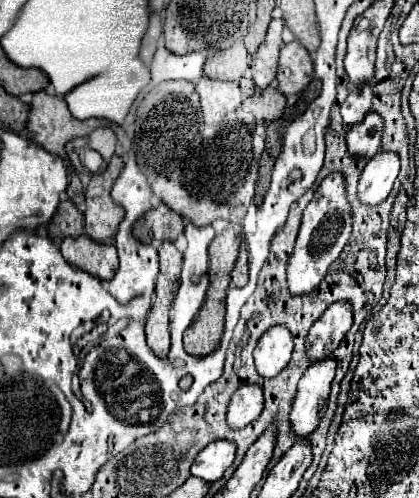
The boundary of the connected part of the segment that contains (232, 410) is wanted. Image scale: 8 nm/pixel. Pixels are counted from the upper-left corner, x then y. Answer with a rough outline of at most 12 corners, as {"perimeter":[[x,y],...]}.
{"perimeter":[[258,384],[240,386],[228,406],[228,424],[244,428],[264,408]]}

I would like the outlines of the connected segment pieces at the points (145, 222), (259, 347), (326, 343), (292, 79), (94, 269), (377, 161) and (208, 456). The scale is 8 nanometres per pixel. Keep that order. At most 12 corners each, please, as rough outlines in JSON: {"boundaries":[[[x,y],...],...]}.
{"boundaries":[[[164,204],[148,210],[134,236],[144,242],[174,242],[184,218]],[[266,330],[254,348],[256,370],[276,376],[292,358],[290,330]],[[334,302],[308,332],[314,360],[330,356],[354,322]],[[300,42],[280,50],[278,84],[290,96],[314,76],[308,50]],[[88,236],[66,238],[60,252],[98,280],[112,280],[118,254]],[[380,152],[368,160],[358,196],[382,202],[400,174],[400,158]],[[230,440],[208,444],[190,472],[216,482],[232,466],[236,446]]]}

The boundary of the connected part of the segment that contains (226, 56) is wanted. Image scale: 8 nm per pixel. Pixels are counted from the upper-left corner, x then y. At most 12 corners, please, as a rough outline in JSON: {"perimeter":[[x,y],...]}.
{"perimeter":[[242,42],[216,52],[204,76],[238,82],[249,69]]}

